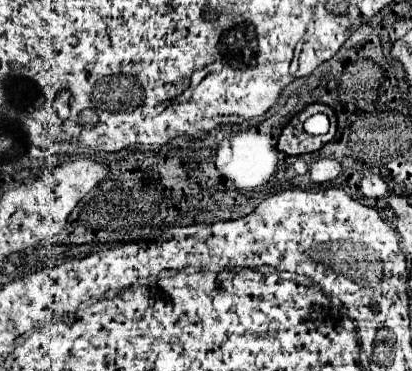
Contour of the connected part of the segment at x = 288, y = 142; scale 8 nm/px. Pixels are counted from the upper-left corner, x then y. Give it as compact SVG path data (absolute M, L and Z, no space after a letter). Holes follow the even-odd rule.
M313 103L307 109L303 109L301 113L297 113L287 123L287 127L283 129L283 133L279 137L279 151L287 153L287 155L303 155L303 153L319 151L323 145L327 145L335 137L335 131L337 131L337 119L335 119L333 109L327 105L321 105L321 103ZM317 113L325 113L329 117L331 129L327 135L313 137L303 129L303 123L305 123L305 119L309 119L311 115L317 115Z

